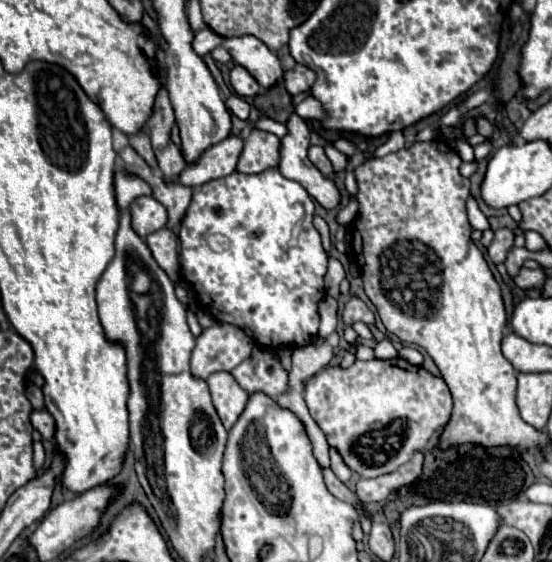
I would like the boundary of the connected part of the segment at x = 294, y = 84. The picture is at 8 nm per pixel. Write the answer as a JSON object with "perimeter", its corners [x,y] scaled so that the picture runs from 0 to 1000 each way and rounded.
{"perimeter":[[[536,114],[529,125],[518,128],[518,160],[529,171],[562,160],[569,146],[572,146],[572,128],[565,121],[558,121],[558,117]]]}

